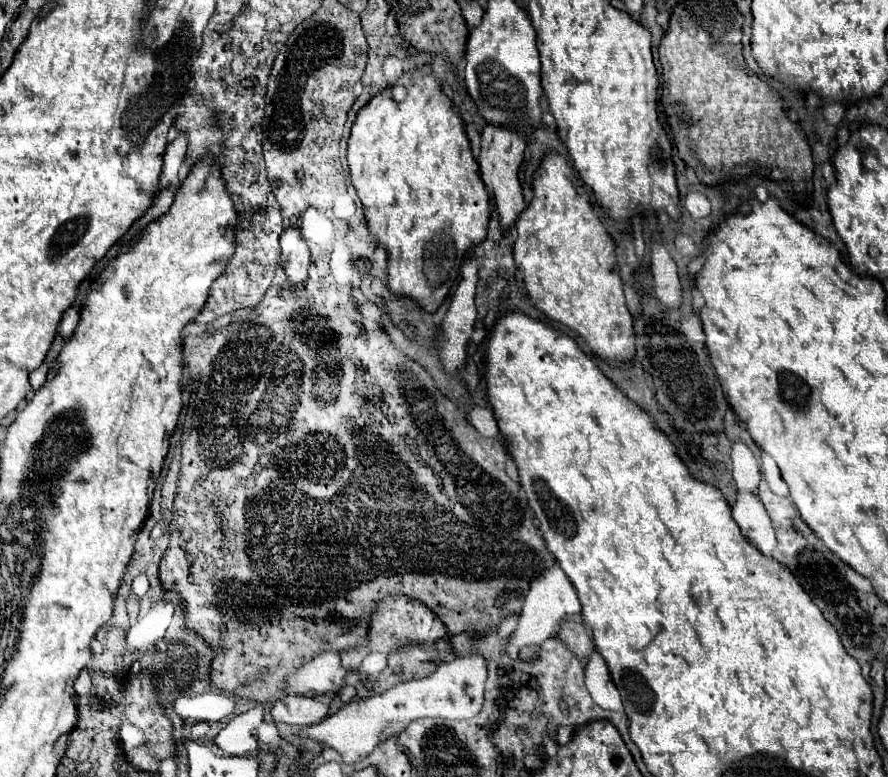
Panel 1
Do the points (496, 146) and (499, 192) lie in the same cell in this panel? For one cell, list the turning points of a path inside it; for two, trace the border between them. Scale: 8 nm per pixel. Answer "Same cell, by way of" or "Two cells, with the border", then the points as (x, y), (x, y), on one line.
Same cell, by way of (497, 172)

